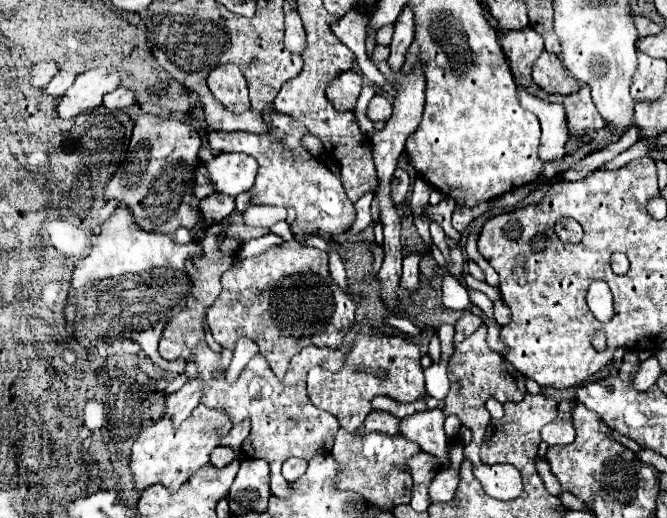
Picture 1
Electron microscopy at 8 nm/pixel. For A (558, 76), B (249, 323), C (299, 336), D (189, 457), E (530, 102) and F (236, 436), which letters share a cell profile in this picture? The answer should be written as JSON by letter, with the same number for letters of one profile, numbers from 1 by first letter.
{"A":1,"B":2,"C":2,"D":3,"E":4,"F":5}

